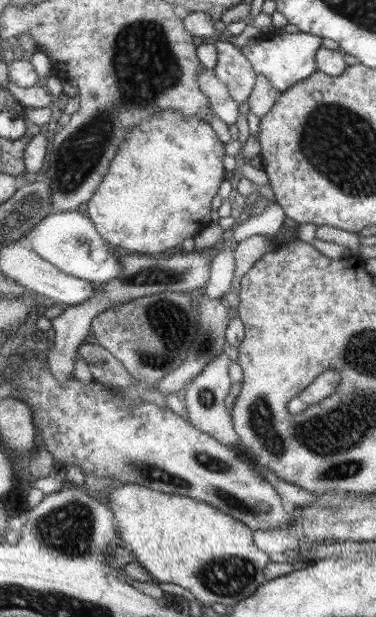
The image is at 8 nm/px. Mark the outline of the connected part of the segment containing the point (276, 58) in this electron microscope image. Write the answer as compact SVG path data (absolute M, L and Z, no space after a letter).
M276 34L269 40L259 40L257 43L246 44L240 48L241 54L250 62L257 75L263 75L279 94L291 88L296 82L311 76L318 68L316 52L322 47L321 38L316 35Z

